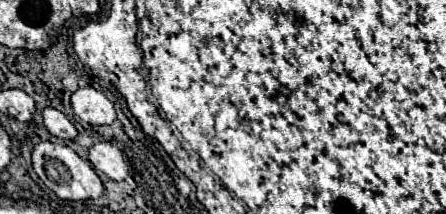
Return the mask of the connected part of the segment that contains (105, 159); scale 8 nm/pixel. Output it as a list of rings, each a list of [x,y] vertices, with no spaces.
[[[96,142],[90,148],[88,160],[100,172],[104,172],[110,180],[124,180],[128,176],[128,164],[122,158],[122,152],[110,142]]]

